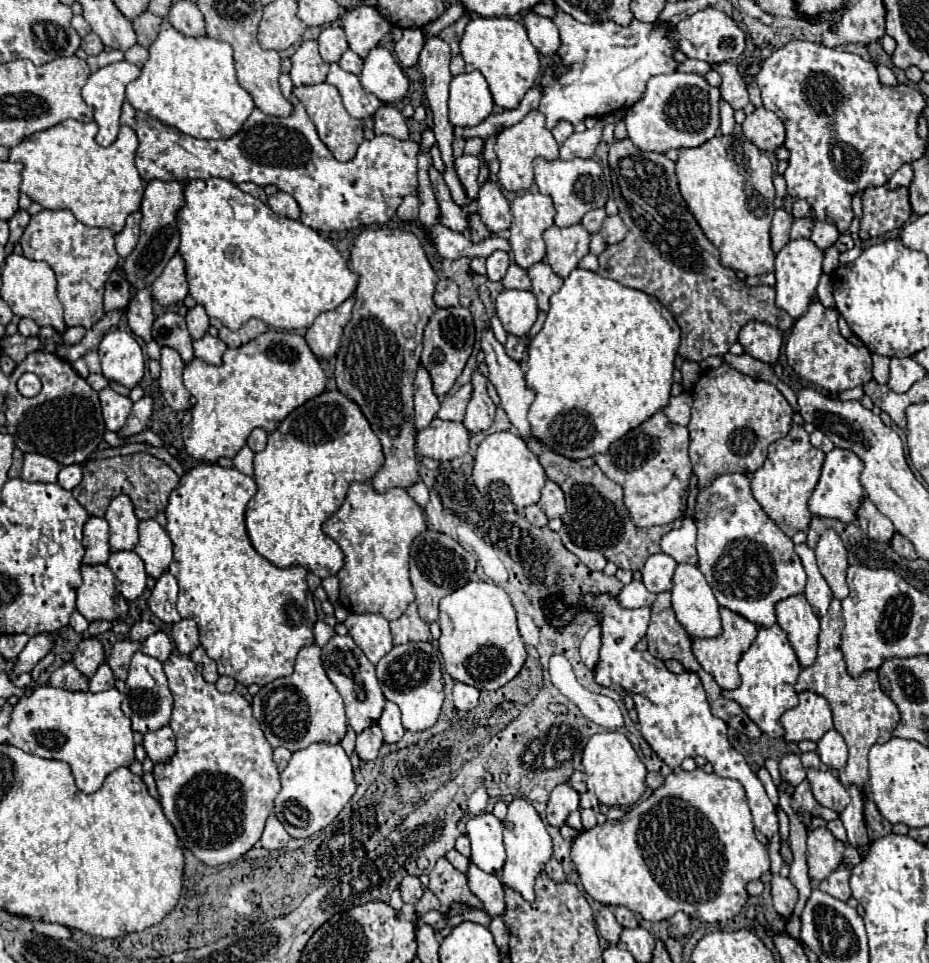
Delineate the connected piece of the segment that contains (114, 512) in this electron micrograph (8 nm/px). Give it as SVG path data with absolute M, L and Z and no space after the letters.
M116 496L104 516L110 524L110 550L132 550L138 542L138 518L128 496Z

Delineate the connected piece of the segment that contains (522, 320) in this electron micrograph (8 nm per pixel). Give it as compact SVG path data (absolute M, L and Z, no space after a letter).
M504 290L496 298L496 316L500 318L506 334L522 338L538 316L536 296L522 290Z

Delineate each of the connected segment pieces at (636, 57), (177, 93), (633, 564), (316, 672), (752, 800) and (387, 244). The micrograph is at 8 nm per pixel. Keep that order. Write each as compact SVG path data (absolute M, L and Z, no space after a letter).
M556 10L552 20L560 30L562 40L558 58L562 64L568 64L570 70L560 78L552 78L554 68L548 68L540 80L544 86L540 112L546 116L548 130L552 130L560 120L576 126L588 116L602 118L626 110L640 100L650 76L670 74L678 66L672 58L676 44L666 36L670 30L668 26L658 28L640 20L632 20L630 26L618 26L614 22L580 24L562 10Z
M164 20L158 38L150 46L150 58L142 66L142 74L126 86L126 100L136 110L188 136L208 140L232 138L254 110L252 96L236 82L232 48L208 36L182 36L168 20Z
M544 450L538 456L546 478L556 482L564 496L566 496L566 508L568 508L568 516L564 516L564 526L568 528L568 536L570 540L580 546L580 548L590 548L590 550L598 550L602 556L606 556L606 560L614 562L618 568L624 570L640 570L646 562L648 556L660 552L660 540L662 540L662 532L670 532L672 529L678 529L682 526L685 516L678 518L671 524L666 526L654 526L654 528L638 528L630 516L628 510L622 502L622 486L618 486L616 482L612 482L598 466L592 468L582 468L576 460L564 458L560 454L554 454L550 450Z
M316 644L298 652L292 676L278 678L260 688L260 692L252 698L252 710L270 746L284 746L290 752L308 748L314 742L338 744L348 730L344 702L322 668L320 646Z
M600 594L596 598L584 596L582 606L596 610L604 616L602 620L602 648L600 648L600 660L594 668L594 678L600 686L606 688L621 688L628 694L632 694L640 732L644 740L650 744L650 748L674 770L682 764L686 756L694 758L704 756L718 776L738 780L746 790L746 800L752 812L754 826L766 836L772 838L778 834L778 818L774 816L774 806L758 780L758 776L750 770L744 756L738 754L730 744L726 736L726 724L712 716L708 700L704 698L704 688L694 672L682 672L672 674L666 664L658 658L654 658L648 650L638 652L636 642L646 636L648 622L650 622L650 608L640 610L624 610L618 600L610 598L608 594Z
M366 228L352 246L352 258L350 258L352 270L358 274L358 288L356 288L356 304L352 310L352 320L344 326L344 334L340 340L340 350L336 354L336 386L346 398L356 402L370 422L374 434L382 442L384 452L384 464L374 474L372 486L378 488L378 492L386 492L390 488L408 488L418 480L418 464L416 464L416 452L414 452L414 378L420 364L420 352L422 352L422 330L434 314L434 290L438 276L434 274L426 252L420 244L420 240L406 230L400 228Z

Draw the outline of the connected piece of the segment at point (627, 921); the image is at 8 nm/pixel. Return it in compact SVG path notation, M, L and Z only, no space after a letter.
M614 908L614 916L622 928L636 928L638 920L628 908Z

